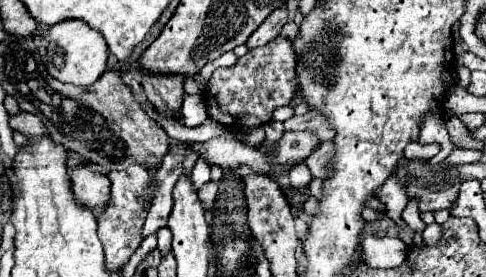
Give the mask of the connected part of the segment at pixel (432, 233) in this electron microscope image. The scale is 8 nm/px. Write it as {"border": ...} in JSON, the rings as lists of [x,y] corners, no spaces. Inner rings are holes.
{"border":[[[431,224],[431,226],[427,226],[425,230],[423,230],[423,240],[427,242],[427,244],[437,244],[439,240],[441,240],[441,226],[439,224]]]}

